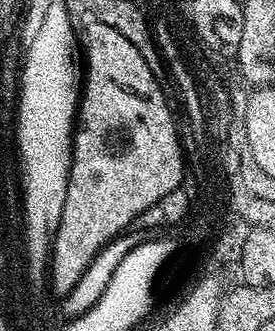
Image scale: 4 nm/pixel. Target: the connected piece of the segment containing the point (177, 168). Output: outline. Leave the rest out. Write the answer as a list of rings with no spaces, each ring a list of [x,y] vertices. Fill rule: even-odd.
[[[89,18],[84,22],[85,29],[80,29],[79,36],[83,41],[85,39],[85,74],[83,70],[83,87],[79,92],[79,107],[76,110],[75,131],[72,141],[72,160],[70,162],[69,181],[66,188],[66,201],[63,202],[62,216],[59,218],[57,231],[52,237],[51,245],[53,247],[53,261],[55,262],[55,270],[51,273],[53,277],[52,295],[60,298],[63,295],[71,294],[71,290],[83,278],[83,274],[87,271],[88,266],[93,259],[97,257],[99,251],[106,247],[125,227],[132,225],[137,216],[143,214],[148,207],[155,206],[157,202],[165,194],[179,188],[181,180],[184,178],[187,165],[183,159],[182,141],[179,139],[179,132],[173,125],[173,112],[169,109],[169,104],[165,101],[165,88],[163,84],[157,80],[155,74],[148,68],[147,62],[144,61],[143,55],[136,49],[119,30],[113,29],[103,20],[98,18]]]

